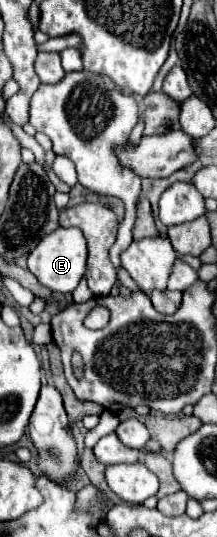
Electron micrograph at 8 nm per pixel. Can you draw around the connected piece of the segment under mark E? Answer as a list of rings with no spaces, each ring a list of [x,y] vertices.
[[[58,226],[54,232],[46,234],[38,246],[30,252],[28,256],[28,270],[52,292],[60,292],[60,294],[70,294],[74,292],[74,288],[78,286],[80,278],[84,276],[86,270],[86,238],[82,234],[82,230],[78,228],[62,228]]]

